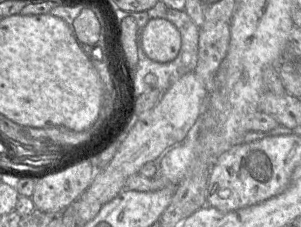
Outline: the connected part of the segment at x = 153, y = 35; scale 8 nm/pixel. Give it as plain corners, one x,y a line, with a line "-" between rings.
150,19
140,35
140,46
152,61
168,63
179,54
182,41
179,30
168,20

